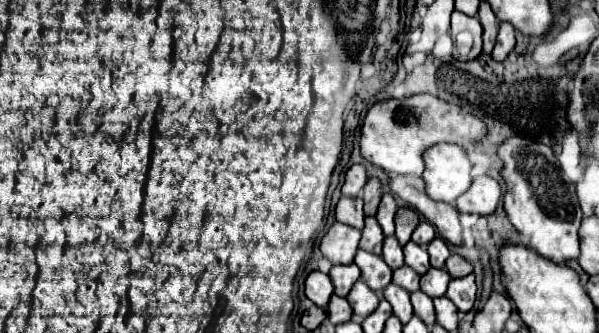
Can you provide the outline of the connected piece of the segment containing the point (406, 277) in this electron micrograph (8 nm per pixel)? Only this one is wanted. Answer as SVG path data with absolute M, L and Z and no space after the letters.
M403 265L401 269L395 269L393 271L393 283L395 285L399 285L399 287L403 287L405 291L409 291L409 293L413 293L413 291L419 291L419 273L415 273L411 267L407 267L407 265Z

